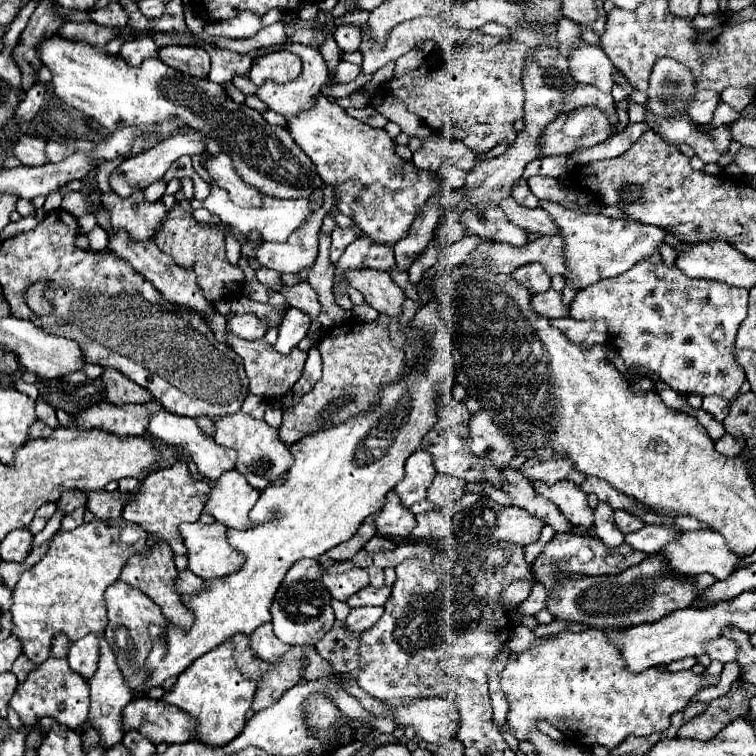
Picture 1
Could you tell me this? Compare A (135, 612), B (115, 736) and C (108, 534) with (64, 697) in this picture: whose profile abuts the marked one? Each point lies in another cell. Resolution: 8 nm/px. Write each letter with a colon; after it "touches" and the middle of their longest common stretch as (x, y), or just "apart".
A: apart
B: touches (89, 698)
C: touches (50, 644)

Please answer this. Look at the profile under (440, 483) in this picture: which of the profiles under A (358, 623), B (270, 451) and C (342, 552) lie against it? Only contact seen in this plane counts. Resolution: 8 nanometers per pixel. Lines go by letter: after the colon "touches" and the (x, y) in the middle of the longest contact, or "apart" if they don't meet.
A: apart
B: apart
C: apart

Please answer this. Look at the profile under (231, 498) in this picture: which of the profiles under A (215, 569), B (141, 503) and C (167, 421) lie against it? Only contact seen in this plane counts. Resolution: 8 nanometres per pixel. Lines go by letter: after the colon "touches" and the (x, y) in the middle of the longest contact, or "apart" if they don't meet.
A: touches (221, 524)
B: touches (206, 500)
C: touches (223, 473)

